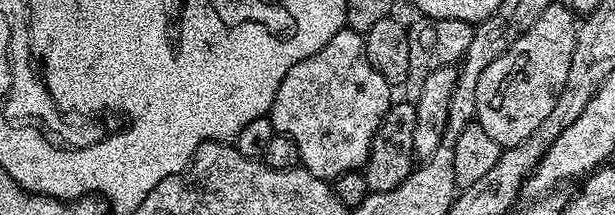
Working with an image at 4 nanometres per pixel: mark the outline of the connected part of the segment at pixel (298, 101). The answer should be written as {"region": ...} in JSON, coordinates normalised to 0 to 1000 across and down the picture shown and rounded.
{"region":[[[561,135],[543,153],[543,172],[537,172],[533,205],[524,228],[517,228],[517,247],[485,284],[485,302],[478,302],[478,321],[472,321],[472,340],[465,340],[465,358],[459,358],[459,395],[452,395],[452,433],[446,451],[446,488],[439,521],[442,595],[457,628],[468,628],[472,656],[478,656],[478,674],[485,674],[488,753],[494,791],[511,805],[511,823],[519,833],[545,842],[553,814],[559,814],[566,795],[585,795],[590,781],[593,749],[598,744],[608,637],[615,619],[628,526],[637,502],[641,474],[637,423],[641,423],[639,391],[631,386],[628,358],[621,358],[621,340],[615,340],[615,321],[608,321],[608,302],[602,302],[602,265],[595,265],[595,209],[592,205],[590,158],[584,144]]]}

